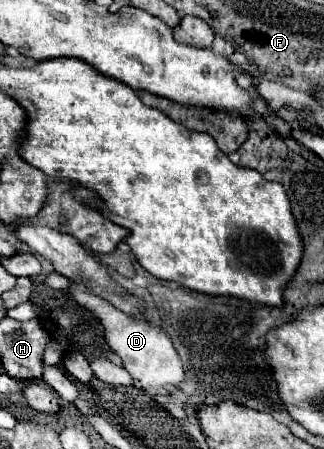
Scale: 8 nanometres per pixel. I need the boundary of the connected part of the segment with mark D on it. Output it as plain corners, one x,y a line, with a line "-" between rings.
81,284
75,286
73,290
69,290
71,298
81,304
83,308
91,310
103,324
105,328
105,338
111,346
111,350
115,354
121,356
123,360
123,368
133,376
133,380
147,390
149,394
171,394
173,388
177,388
183,380
185,380
185,370
183,370
183,362
179,358
179,354
175,352
171,340
165,336
165,332
161,328
153,328
147,320
133,320
127,314
123,314
121,310
117,310
113,304
109,304
107,300
87,292

